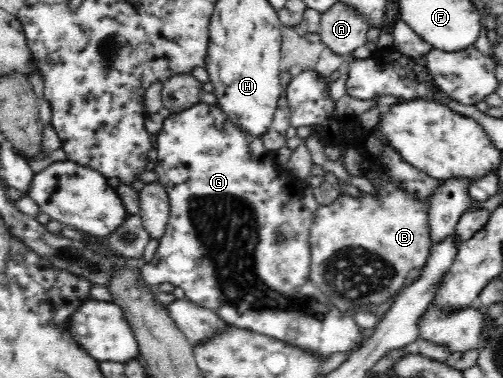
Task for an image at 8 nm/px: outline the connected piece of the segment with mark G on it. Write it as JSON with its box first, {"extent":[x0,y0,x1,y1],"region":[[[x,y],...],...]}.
{"extent":[139,101,369,362],"region":[[[203,101],[194,104],[191,108],[171,113],[164,120],[163,126],[158,133],[158,149],[151,168],[158,177],[157,183],[169,195],[172,209],[166,231],[158,239],[159,246],[153,258],[146,262],[143,268],[139,269],[139,284],[147,285],[149,288],[156,290],[159,284],[170,282],[175,286],[179,286],[186,293],[185,298],[193,304],[211,309],[224,322],[229,322],[253,333],[262,334],[265,337],[274,338],[285,345],[291,346],[291,348],[297,348],[300,352],[310,354],[311,357],[315,357],[315,360],[319,362],[325,362],[329,356],[333,356],[337,352],[354,353],[361,349],[363,345],[366,345],[369,337],[365,338],[361,334],[361,327],[353,320],[352,315],[345,316],[345,312],[332,304],[329,295],[323,294],[323,291],[319,290],[319,287],[310,279],[312,249],[310,232],[311,226],[314,225],[314,213],[303,207],[303,190],[307,185],[302,180],[290,176],[289,171],[283,166],[278,166],[276,153],[267,151],[260,137],[247,136],[247,134],[239,132],[239,129],[235,129],[235,125],[228,122],[217,104],[211,105]]]}

